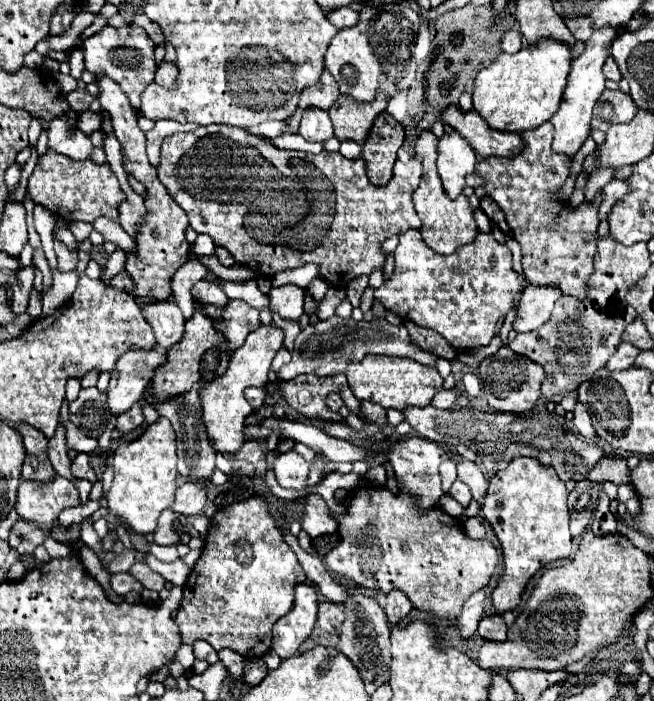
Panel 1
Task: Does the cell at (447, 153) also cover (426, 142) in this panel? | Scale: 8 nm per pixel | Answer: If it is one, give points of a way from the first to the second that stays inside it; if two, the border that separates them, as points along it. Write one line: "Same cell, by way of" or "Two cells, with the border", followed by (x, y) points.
Two cells, with the border (439, 139), (437, 143), (437, 173), (440, 175), (445, 193), (451, 199), (456, 199), (458, 196), (463, 195)

